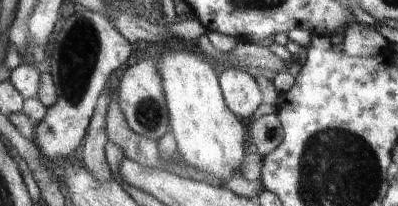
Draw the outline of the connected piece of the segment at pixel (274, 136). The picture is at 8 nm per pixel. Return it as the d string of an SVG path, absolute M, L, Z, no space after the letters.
M277 114L263 115L250 123L250 139L263 157L281 145L283 136L283 127Z

